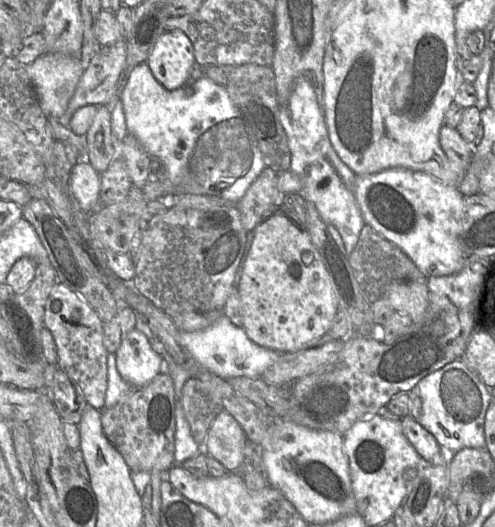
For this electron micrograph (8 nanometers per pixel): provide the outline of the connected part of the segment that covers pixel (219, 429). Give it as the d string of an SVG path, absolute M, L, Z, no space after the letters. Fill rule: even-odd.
M222 410L211 425L204 444L205 454L219 461L229 472L239 472L245 458L247 436L236 419Z

